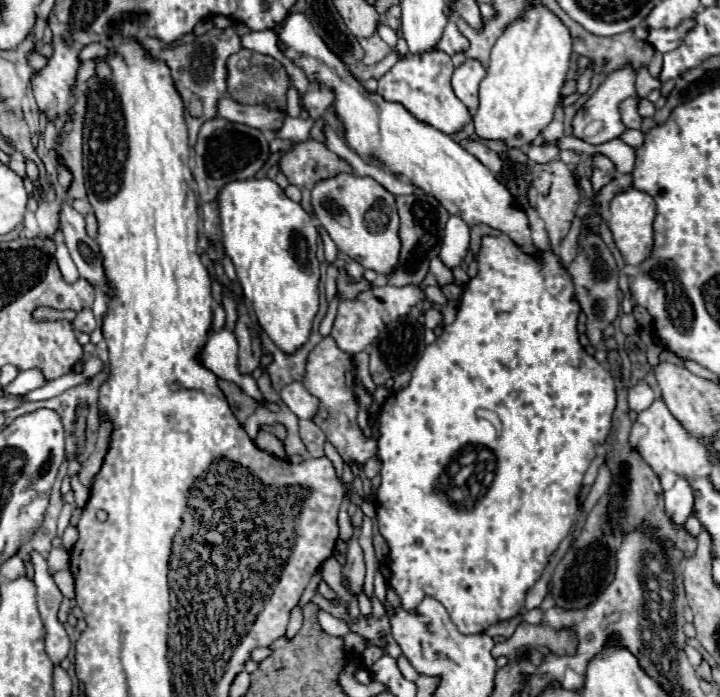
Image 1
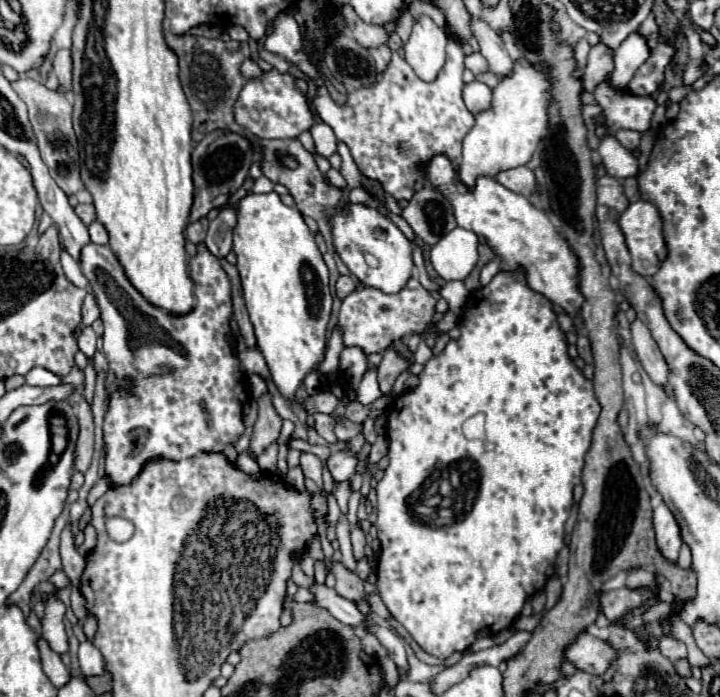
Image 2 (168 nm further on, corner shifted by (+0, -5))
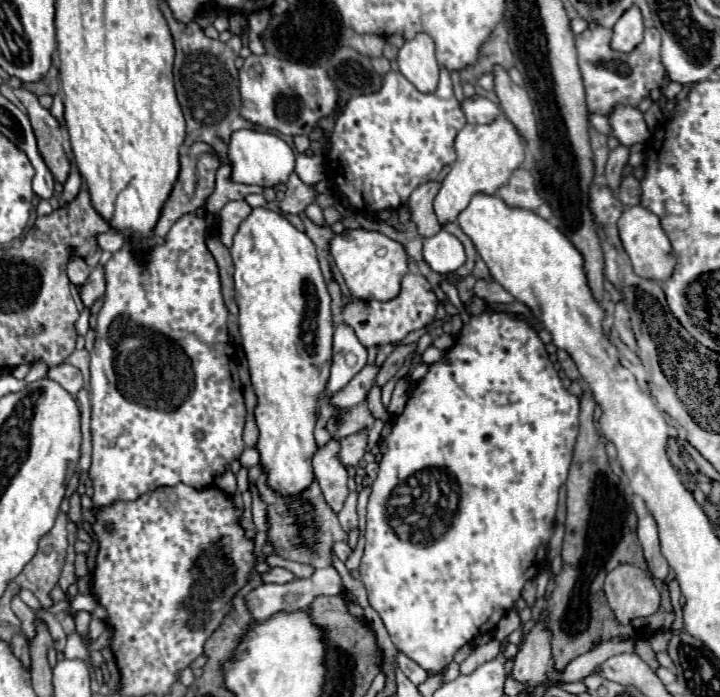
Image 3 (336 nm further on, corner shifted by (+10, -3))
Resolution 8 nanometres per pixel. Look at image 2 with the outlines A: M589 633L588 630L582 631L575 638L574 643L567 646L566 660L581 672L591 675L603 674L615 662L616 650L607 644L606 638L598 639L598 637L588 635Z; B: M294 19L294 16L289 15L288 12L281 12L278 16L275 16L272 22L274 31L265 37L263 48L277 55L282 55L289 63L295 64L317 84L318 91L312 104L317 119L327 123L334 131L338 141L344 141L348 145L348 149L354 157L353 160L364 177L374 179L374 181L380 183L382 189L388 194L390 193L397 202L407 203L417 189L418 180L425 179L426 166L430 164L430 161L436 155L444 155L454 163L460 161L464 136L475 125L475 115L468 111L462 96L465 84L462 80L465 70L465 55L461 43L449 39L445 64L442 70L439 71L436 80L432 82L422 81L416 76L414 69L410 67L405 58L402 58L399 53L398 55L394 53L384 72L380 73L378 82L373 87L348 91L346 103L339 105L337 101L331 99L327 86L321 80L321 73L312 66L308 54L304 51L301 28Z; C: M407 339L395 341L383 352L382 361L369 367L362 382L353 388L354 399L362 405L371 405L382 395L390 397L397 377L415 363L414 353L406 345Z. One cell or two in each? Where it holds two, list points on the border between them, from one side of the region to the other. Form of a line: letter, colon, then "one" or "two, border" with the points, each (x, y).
A: one
B: one
C: two, border (377, 366), (376, 379), (382, 394)

